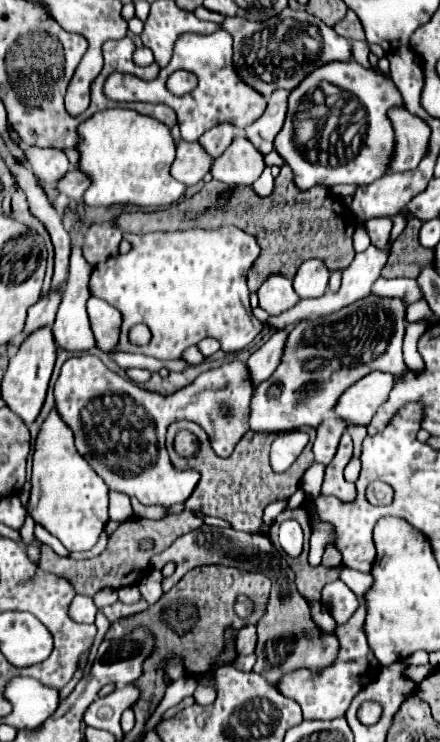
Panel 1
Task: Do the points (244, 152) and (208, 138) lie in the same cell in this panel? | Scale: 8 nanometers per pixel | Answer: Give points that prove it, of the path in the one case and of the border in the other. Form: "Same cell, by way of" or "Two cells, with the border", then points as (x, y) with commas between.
Two cells, with the border (213, 159), (217, 159), (232, 144), (232, 141), (234, 141), (236, 137), (239, 137), (243, 134)

